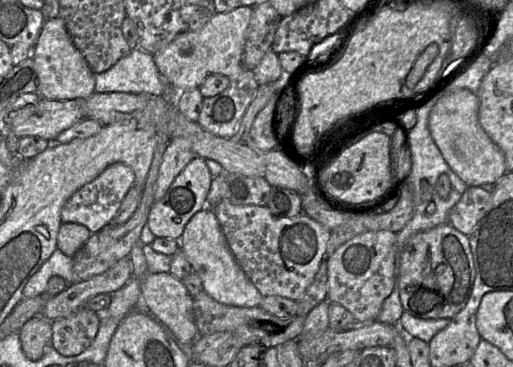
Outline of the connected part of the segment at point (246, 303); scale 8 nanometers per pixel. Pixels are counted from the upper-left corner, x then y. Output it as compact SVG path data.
M204 207L186 224L180 240L180 248L193 271L197 272L204 291L215 301L237 307L259 307L263 296L245 275L229 249L220 223L210 207Z

